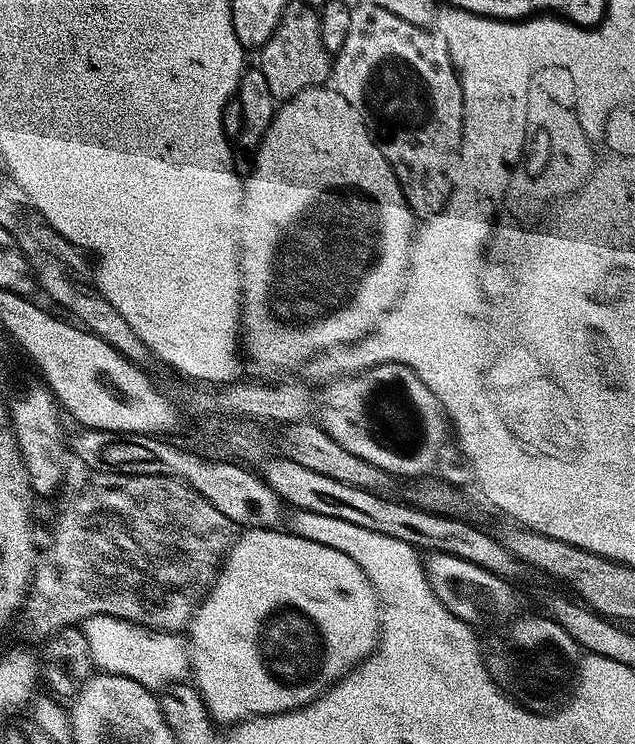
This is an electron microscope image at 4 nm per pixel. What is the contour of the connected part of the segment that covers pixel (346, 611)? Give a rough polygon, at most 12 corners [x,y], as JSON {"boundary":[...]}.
{"boundary":[[248,530],[192,620],[213,721],[316,703],[376,651],[354,558]]}

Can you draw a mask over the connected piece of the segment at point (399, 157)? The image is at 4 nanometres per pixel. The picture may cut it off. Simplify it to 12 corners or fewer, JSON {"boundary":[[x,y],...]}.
{"boundary":[[371,2],[332,80],[420,218],[446,207],[464,91],[444,39]]}

